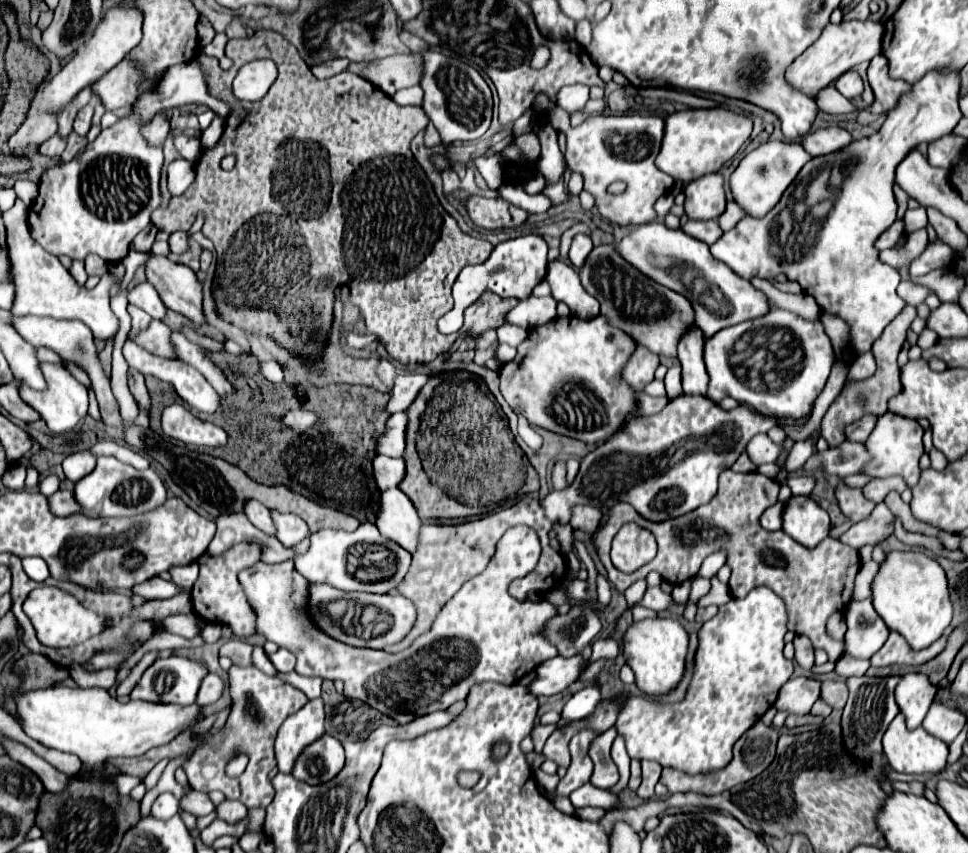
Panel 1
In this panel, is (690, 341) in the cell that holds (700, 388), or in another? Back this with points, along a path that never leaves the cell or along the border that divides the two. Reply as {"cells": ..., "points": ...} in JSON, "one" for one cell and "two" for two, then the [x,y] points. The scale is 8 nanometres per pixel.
{"cells":"one","points":[[695,365]]}

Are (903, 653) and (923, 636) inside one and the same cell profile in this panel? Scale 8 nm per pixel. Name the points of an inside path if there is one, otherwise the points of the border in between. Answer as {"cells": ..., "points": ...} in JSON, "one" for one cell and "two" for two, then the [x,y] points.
{"cells":"two","points":[[890,631],[898,632],[907,640],[913,650],[927,648],[927,646],[940,639],[945,633]]}

